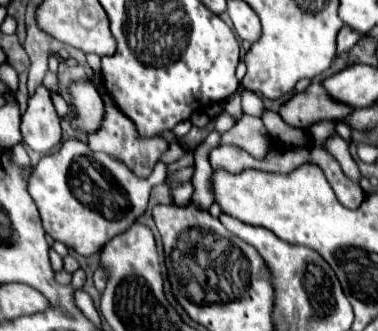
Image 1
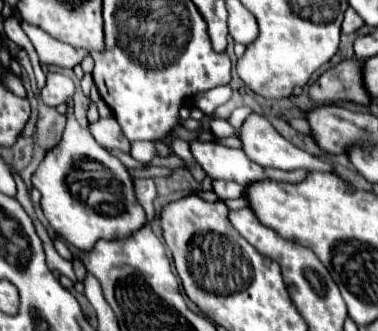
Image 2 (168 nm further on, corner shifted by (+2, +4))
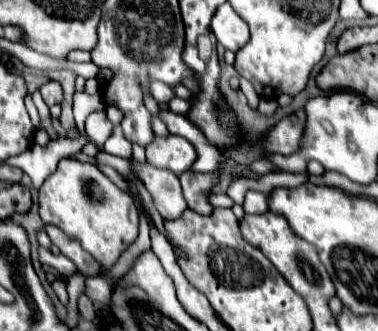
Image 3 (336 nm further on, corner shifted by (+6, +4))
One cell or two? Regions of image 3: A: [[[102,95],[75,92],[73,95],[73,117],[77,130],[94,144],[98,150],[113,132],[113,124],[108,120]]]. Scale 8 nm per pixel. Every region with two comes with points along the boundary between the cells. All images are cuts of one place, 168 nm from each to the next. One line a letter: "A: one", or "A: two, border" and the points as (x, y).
A: two, border (104, 110), (96, 109), (84, 120), (85, 133), (101, 145)

